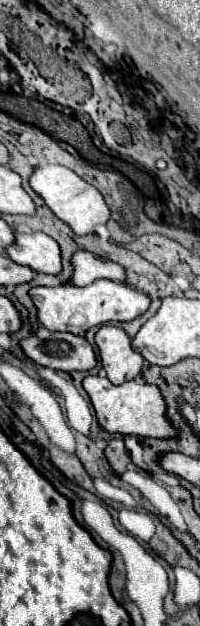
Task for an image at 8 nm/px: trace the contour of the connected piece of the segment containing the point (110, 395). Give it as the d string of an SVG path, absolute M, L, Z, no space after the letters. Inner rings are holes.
M86 376L84 378L84 390L90 396L90 402L96 410L98 424L112 432L122 436L140 436L140 438L178 438L180 430L172 426L172 422L166 416L166 402L162 398L162 392L154 384L144 384L144 380L130 380L126 384L114 386L106 376Z

